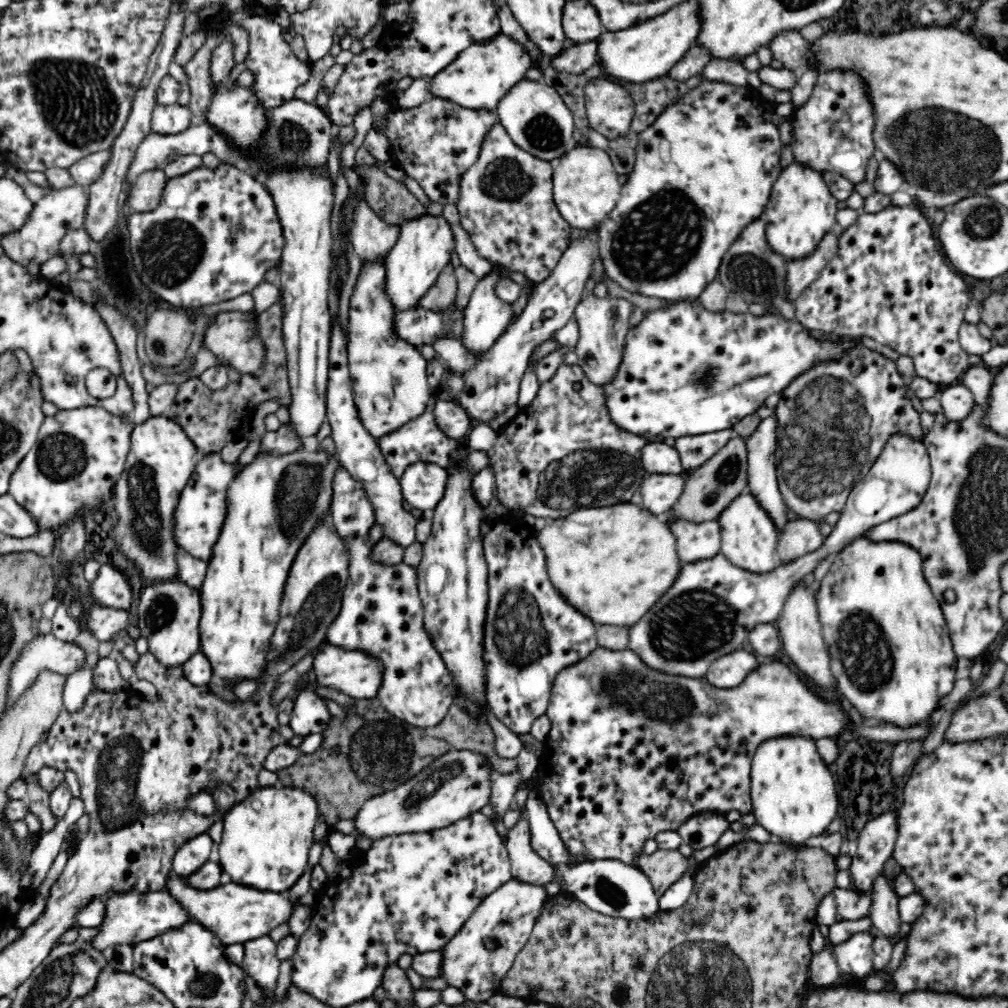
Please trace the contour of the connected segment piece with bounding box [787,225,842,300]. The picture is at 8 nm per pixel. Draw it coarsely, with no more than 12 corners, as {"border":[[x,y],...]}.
{"border":[[832,226],[804,258],[788,261],[791,300],[820,276],[839,249]]}

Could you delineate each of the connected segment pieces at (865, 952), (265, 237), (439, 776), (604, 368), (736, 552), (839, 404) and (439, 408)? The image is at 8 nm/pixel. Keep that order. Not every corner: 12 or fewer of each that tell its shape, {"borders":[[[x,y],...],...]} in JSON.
{"borders":[[[873,937],[833,947],[839,970],[860,982],[874,972]],[[222,162],[127,213],[137,273],[176,309],[278,266],[273,196]],[[451,748],[370,798],[374,840],[450,826],[490,804],[492,765]],[[590,295],[575,308],[577,364],[604,388],[617,376],[634,307]],[[752,493],[720,513],[721,554],[756,574],[780,566],[779,533]],[[860,345],[780,392],[776,474],[815,522],[893,434],[926,432],[895,360]],[[436,401],[440,430],[465,440],[476,421],[454,401]]]}

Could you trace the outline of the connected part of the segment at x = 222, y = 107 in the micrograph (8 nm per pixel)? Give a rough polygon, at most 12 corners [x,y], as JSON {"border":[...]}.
{"border":[[218,86],[206,121],[243,150],[267,111],[252,88]]}

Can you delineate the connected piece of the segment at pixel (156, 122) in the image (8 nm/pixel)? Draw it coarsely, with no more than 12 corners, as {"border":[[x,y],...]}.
{"border":[[157,105],[151,132],[178,134],[192,125],[187,107]]}

